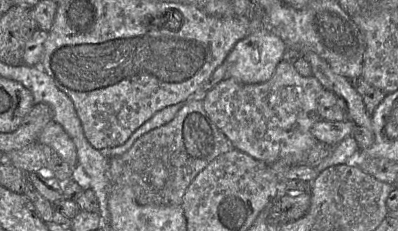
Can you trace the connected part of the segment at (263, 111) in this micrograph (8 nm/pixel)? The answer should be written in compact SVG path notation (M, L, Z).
M282 60L268 81L244 84L233 78L225 78L206 92L202 103L209 118L229 139L235 150L270 165L290 155L305 155L317 142L311 129L320 120L317 98L323 89L315 77L301 76L291 64Z

